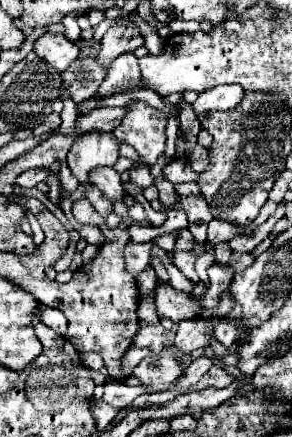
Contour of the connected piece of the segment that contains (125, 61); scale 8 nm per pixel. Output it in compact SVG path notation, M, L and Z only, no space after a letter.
M121 54L121 58L113 60L109 66L105 80L99 86L99 94L115 94L115 92L129 92L141 88L141 70L139 62L133 54Z

